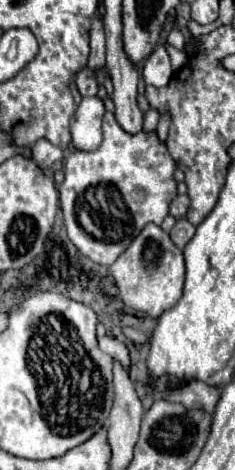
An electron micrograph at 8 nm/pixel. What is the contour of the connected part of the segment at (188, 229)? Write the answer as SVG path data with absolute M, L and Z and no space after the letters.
M180 218L180 220L176 220L174 228L170 230L170 238L178 248L184 248L188 244L188 240L194 236L194 232L196 232L196 228L186 218Z

